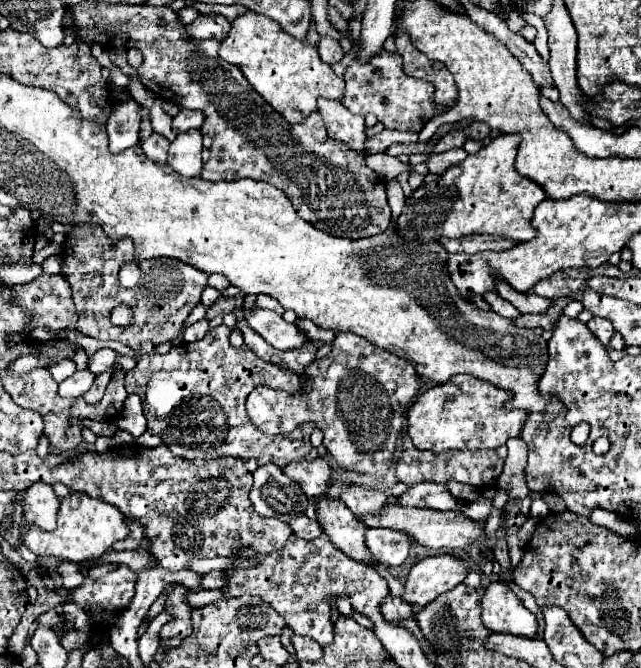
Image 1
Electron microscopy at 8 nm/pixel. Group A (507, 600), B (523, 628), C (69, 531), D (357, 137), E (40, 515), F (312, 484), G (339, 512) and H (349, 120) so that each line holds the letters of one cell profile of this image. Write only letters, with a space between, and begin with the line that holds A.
A B
C
D H
E
F
G

